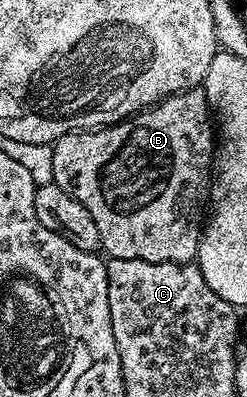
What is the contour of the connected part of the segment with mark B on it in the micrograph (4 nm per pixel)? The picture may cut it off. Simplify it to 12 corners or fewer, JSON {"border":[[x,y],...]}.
{"border":[[201,87],[52,144],[111,259],[194,263]]}

